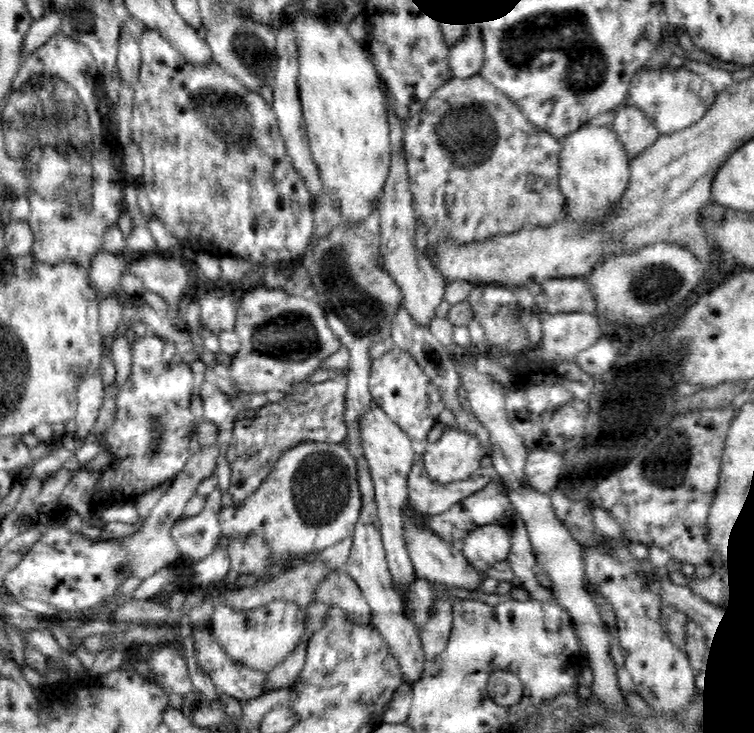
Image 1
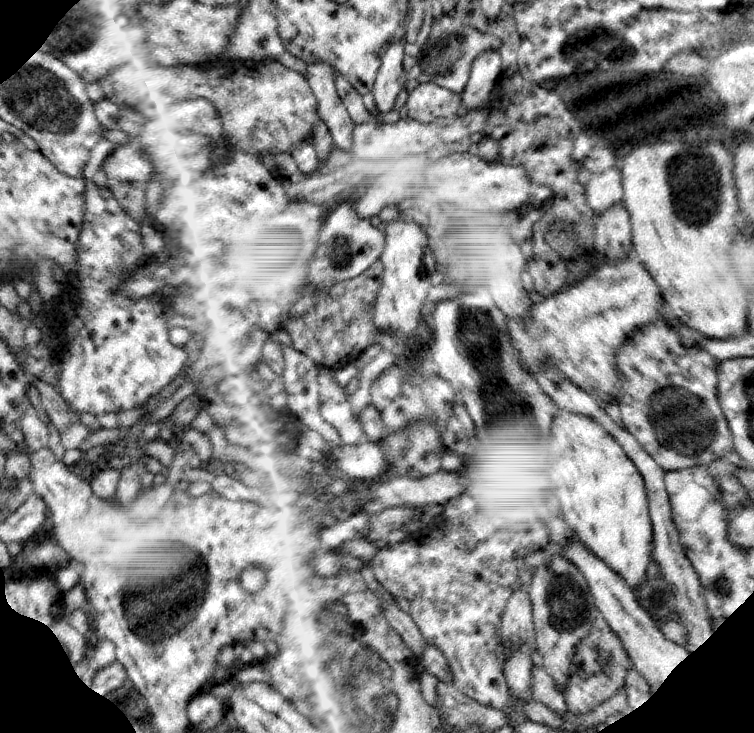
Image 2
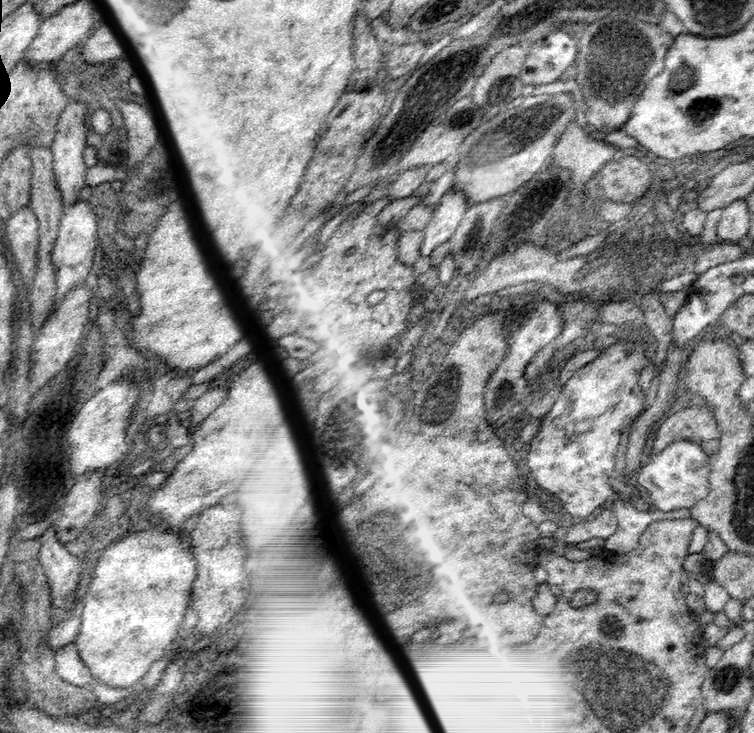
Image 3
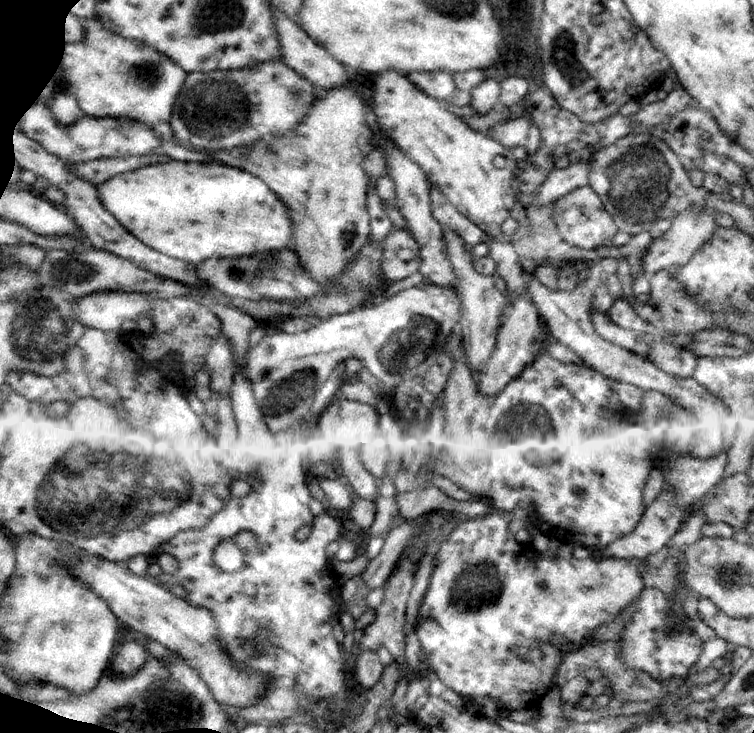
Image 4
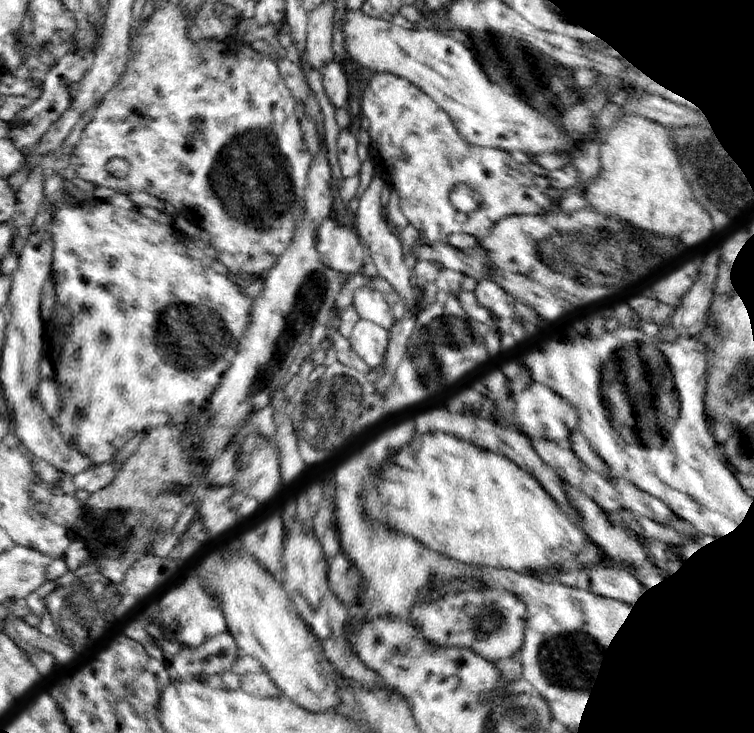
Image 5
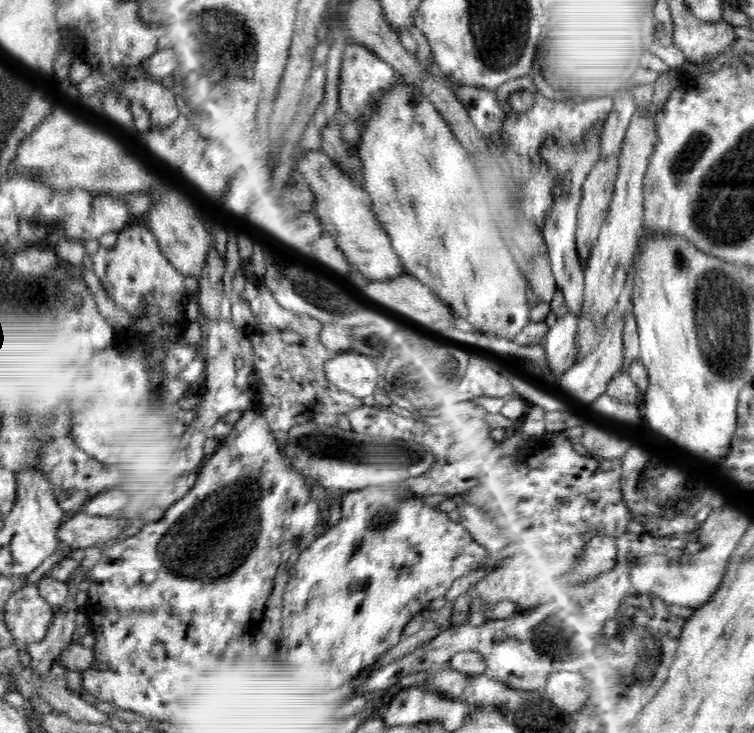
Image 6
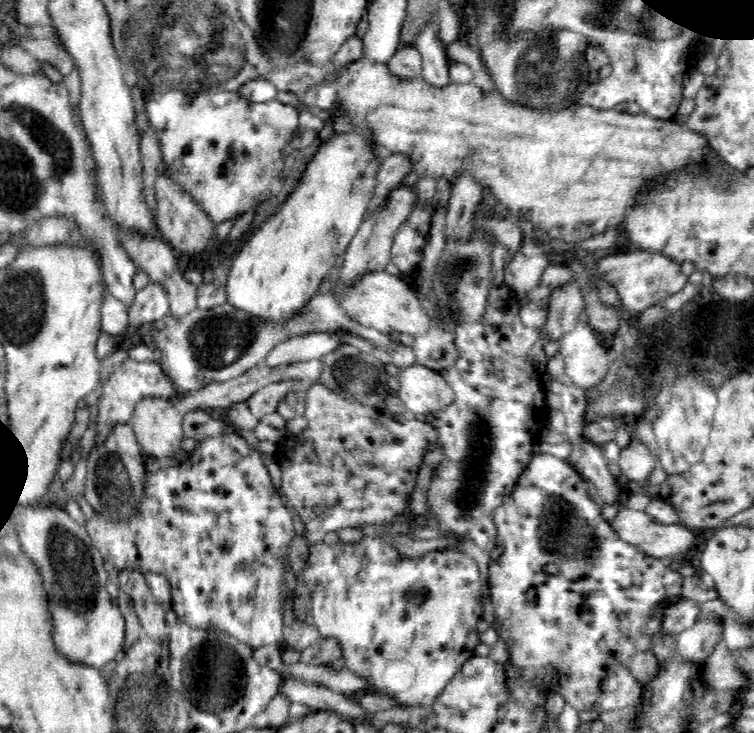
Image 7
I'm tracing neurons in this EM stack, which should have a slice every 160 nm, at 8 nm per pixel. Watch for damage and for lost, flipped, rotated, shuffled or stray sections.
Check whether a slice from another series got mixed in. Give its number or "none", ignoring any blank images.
3

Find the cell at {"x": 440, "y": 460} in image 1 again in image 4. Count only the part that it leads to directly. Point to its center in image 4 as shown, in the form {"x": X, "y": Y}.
{"x": 473, "y": 170}

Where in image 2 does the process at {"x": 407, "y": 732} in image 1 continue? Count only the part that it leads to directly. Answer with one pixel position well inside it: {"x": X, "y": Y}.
{"x": 190, "y": 32}

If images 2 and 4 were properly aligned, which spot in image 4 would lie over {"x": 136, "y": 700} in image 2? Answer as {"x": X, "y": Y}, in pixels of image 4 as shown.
{"x": 166, "y": 702}

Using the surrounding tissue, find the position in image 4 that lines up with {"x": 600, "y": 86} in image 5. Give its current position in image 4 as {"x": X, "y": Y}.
{"x": 107, "y": 679}

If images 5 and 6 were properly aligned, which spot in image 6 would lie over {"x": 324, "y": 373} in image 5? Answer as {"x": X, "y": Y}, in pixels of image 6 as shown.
{"x": 392, "y": 400}

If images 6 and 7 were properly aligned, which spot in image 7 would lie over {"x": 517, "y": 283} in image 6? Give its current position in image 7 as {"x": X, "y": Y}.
{"x": 253, "y": 243}

